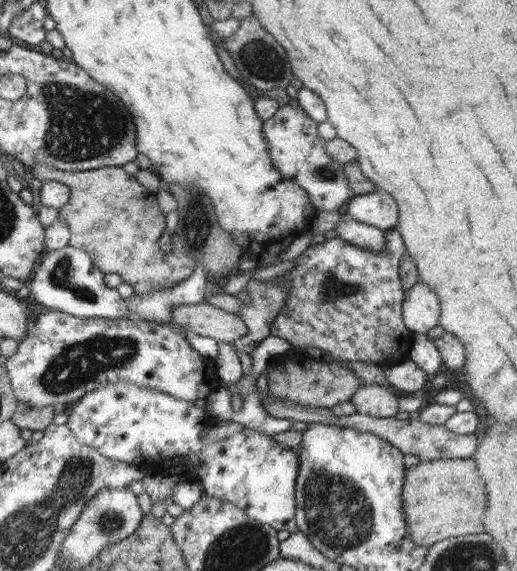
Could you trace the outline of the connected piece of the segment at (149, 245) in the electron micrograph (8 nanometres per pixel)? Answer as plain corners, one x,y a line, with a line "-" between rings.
40,163
28,169
29,174
42,184
49,180
57,180
70,188
69,202
59,209
58,219
70,229
69,245
87,252
94,266
104,274
119,274
123,282
130,284
134,292
139,294
172,288
192,274
197,262
184,248
177,245
170,252
160,249
158,240
164,234
166,224
164,224
164,214
160,212
160,206
156,202
156,196
142,186
135,175
128,174
123,167
68,172

